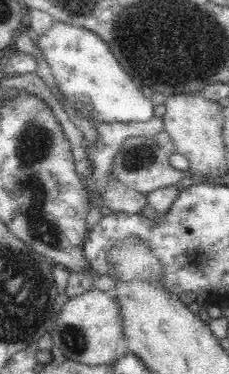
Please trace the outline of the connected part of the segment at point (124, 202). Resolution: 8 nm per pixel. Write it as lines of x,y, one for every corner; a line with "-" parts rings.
113,176
104,190
105,206
113,210
114,213
133,214
140,213
144,206
148,206
148,202
145,194
127,188

